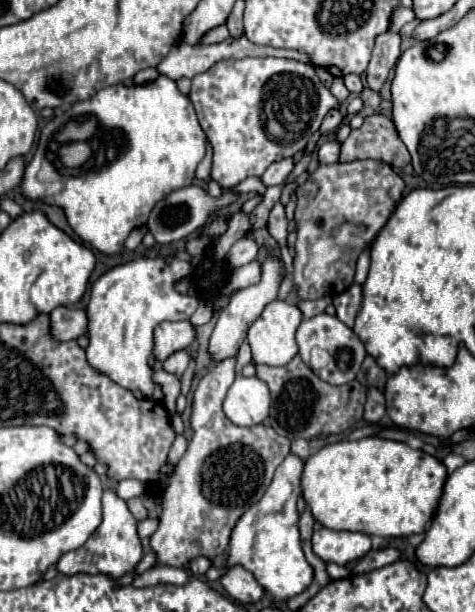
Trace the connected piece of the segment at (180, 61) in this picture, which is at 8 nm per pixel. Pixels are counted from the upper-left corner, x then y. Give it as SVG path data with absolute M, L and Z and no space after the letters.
M239 36L239 38L227 38L219 44L197 44L197 46L189 46L189 44L177 44L157 66L157 72L167 76L167 78L173 78L173 80L179 80L179 78L193 78L197 74L203 74L205 70L209 70L211 66L215 66L217 62L221 60L229 60L229 58L245 58L245 56L259 56L259 58L267 58L267 56L273 56L273 58L289 58L289 60L299 60L299 62L305 62L305 64L311 64L309 62L309 56L307 54L301 54L297 50L281 50L281 48L269 48L269 46L257 46L253 42L249 42L245 36Z

